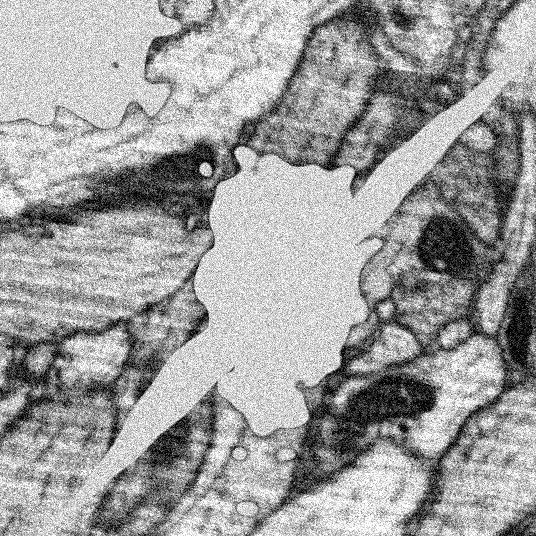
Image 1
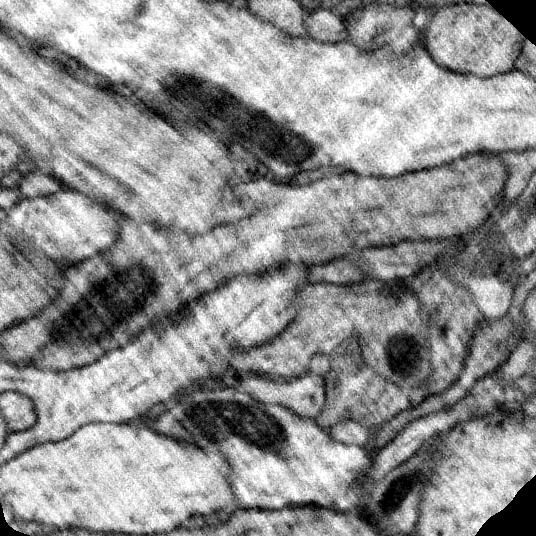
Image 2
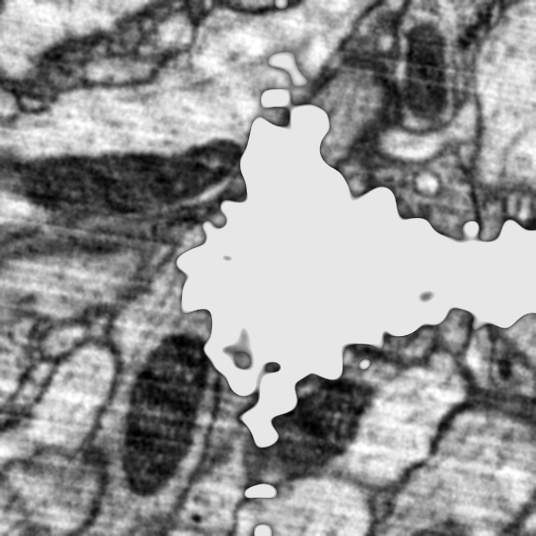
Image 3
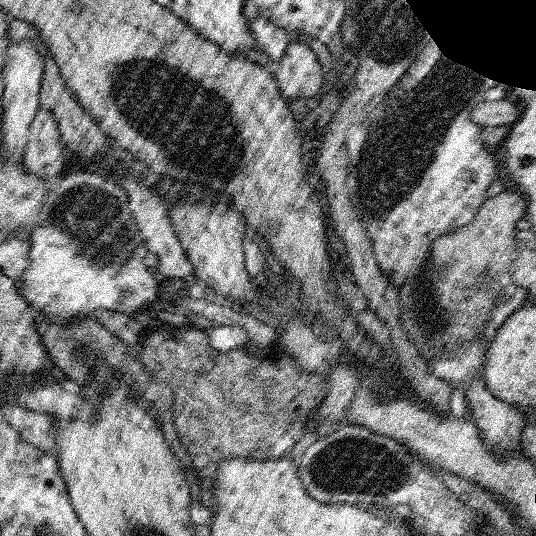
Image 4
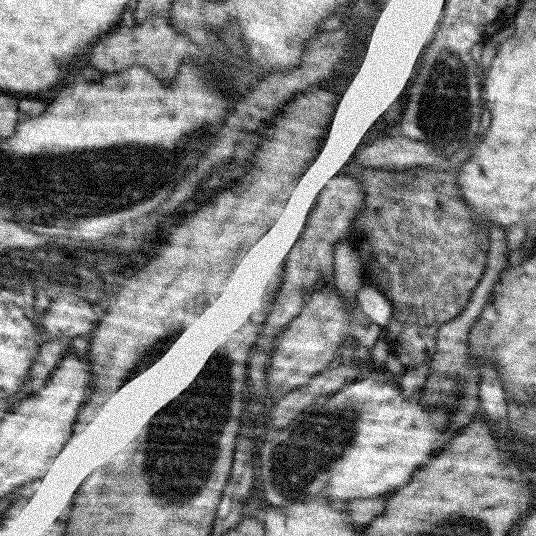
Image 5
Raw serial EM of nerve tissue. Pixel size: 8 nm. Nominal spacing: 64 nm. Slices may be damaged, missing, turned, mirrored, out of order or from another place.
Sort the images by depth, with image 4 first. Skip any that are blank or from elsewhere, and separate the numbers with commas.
4, 5, 3, 2, 1

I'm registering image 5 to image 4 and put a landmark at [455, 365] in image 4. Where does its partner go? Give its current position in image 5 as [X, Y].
[276, 29]

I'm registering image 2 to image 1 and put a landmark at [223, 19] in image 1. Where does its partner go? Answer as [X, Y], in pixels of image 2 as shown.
[405, 79]

